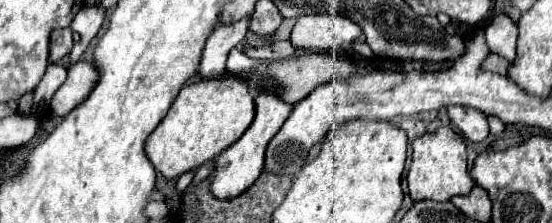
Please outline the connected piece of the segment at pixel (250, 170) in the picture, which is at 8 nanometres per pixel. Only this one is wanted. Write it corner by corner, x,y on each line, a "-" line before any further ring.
258,92
256,116
254,116
250,128
240,136
240,140
236,144
230,144
230,148
226,148
216,158
216,170
212,174
214,178
210,184
210,190
216,198
234,198
256,182
256,178
264,170
264,150
266,150
268,142
274,138
274,134
282,128
282,124
290,116
292,108
294,108
292,104
278,100
278,96
274,96
274,92

